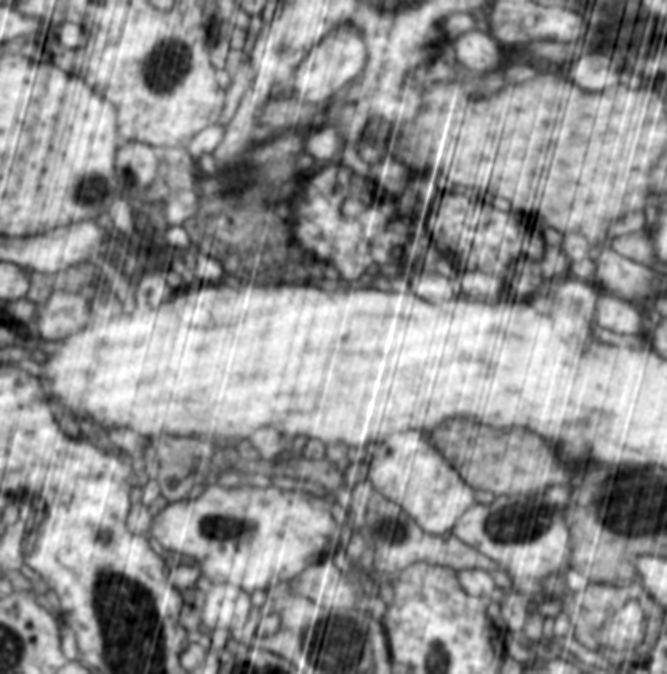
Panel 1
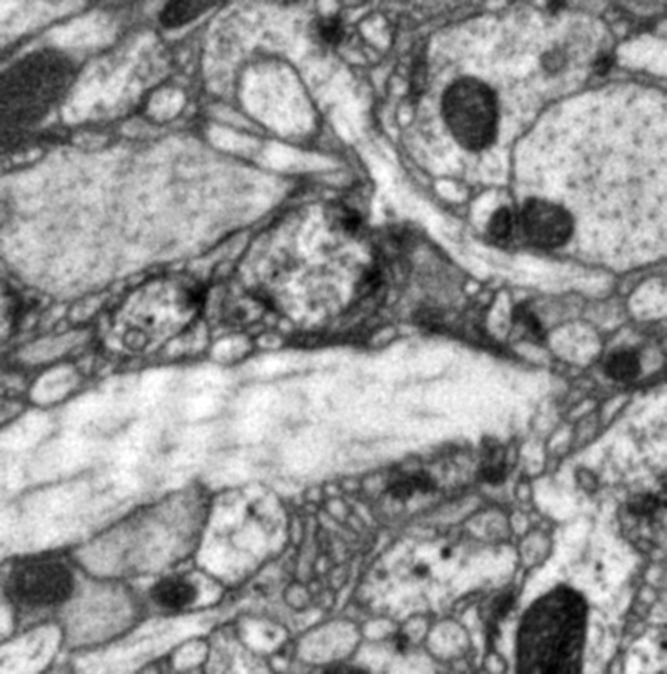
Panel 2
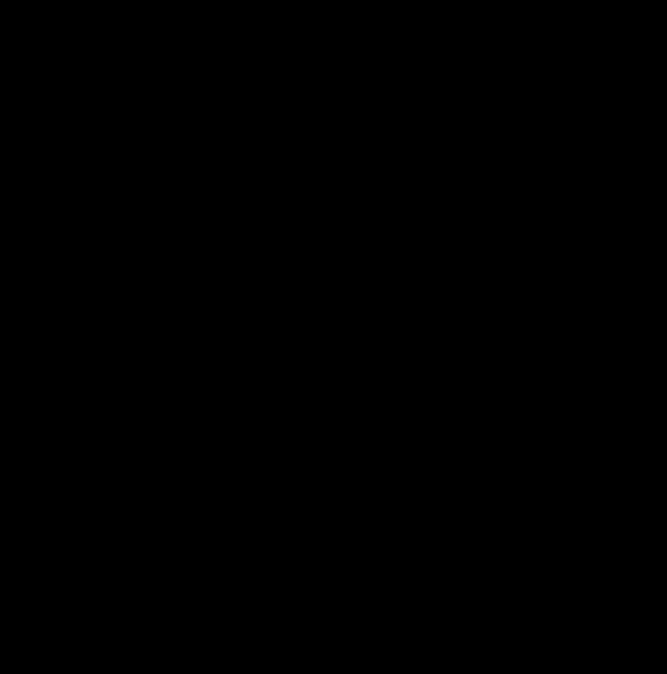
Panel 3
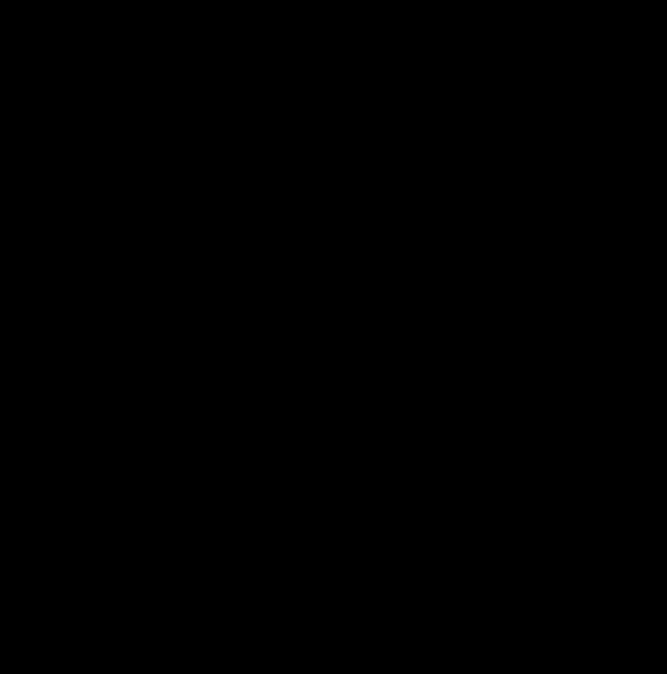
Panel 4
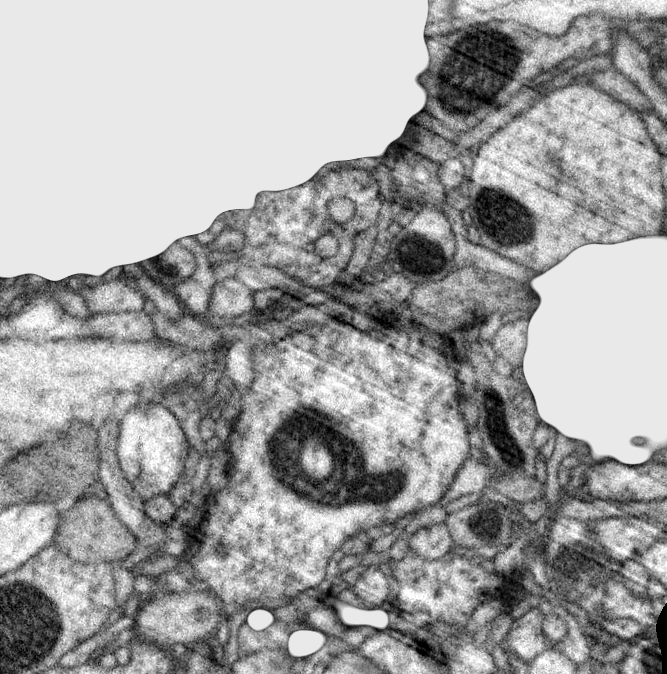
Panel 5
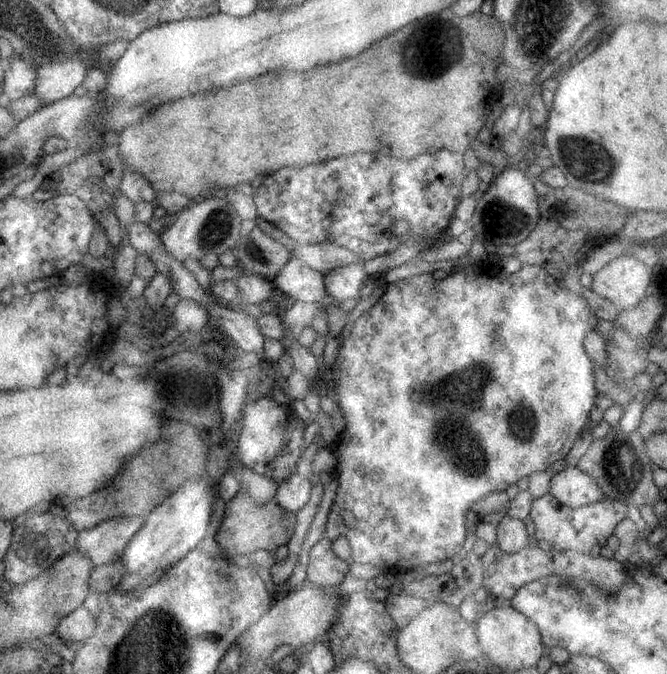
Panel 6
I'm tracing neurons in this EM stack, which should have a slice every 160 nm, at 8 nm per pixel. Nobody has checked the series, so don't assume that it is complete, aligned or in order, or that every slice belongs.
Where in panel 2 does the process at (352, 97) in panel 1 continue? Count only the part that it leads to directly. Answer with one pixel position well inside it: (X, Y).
(249, 26)

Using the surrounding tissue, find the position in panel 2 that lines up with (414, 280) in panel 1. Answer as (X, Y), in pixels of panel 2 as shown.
(237, 341)

